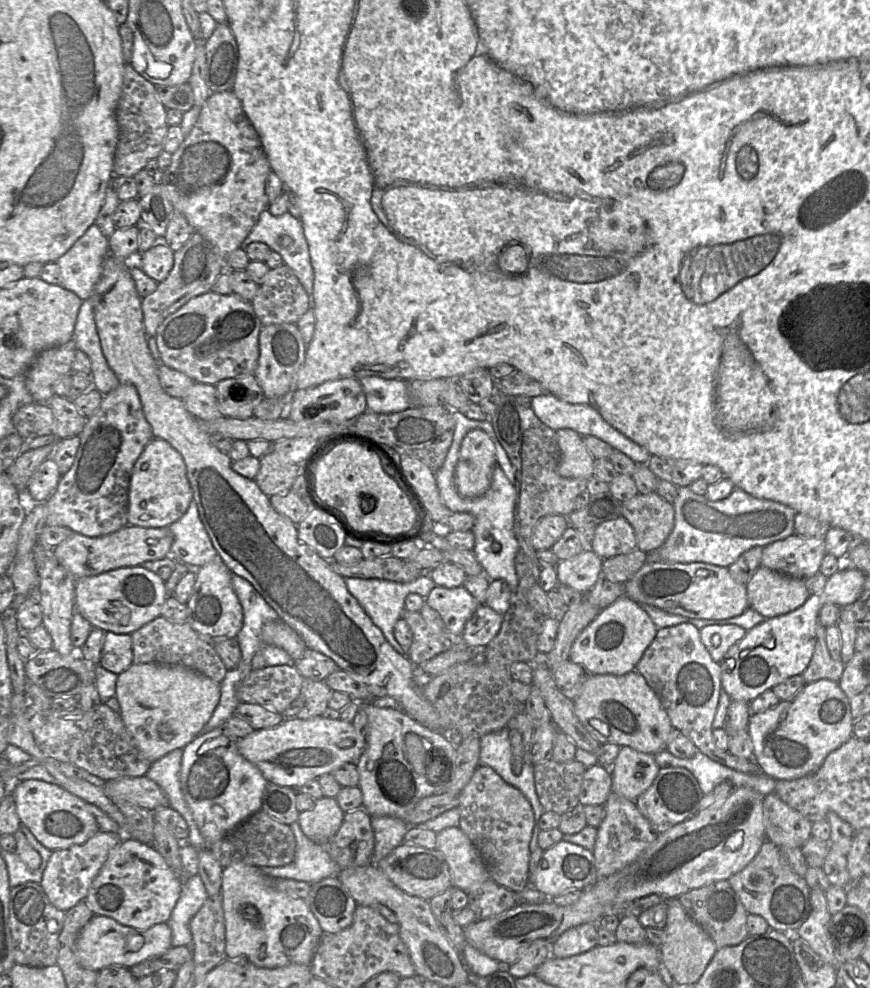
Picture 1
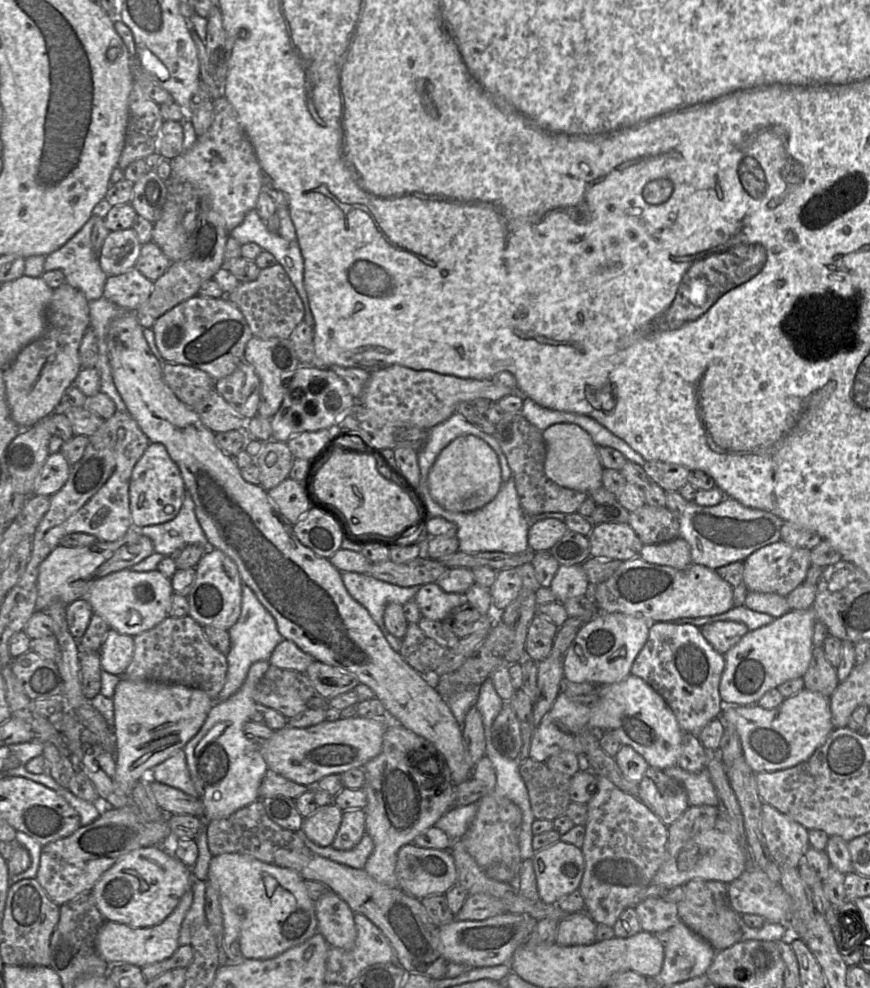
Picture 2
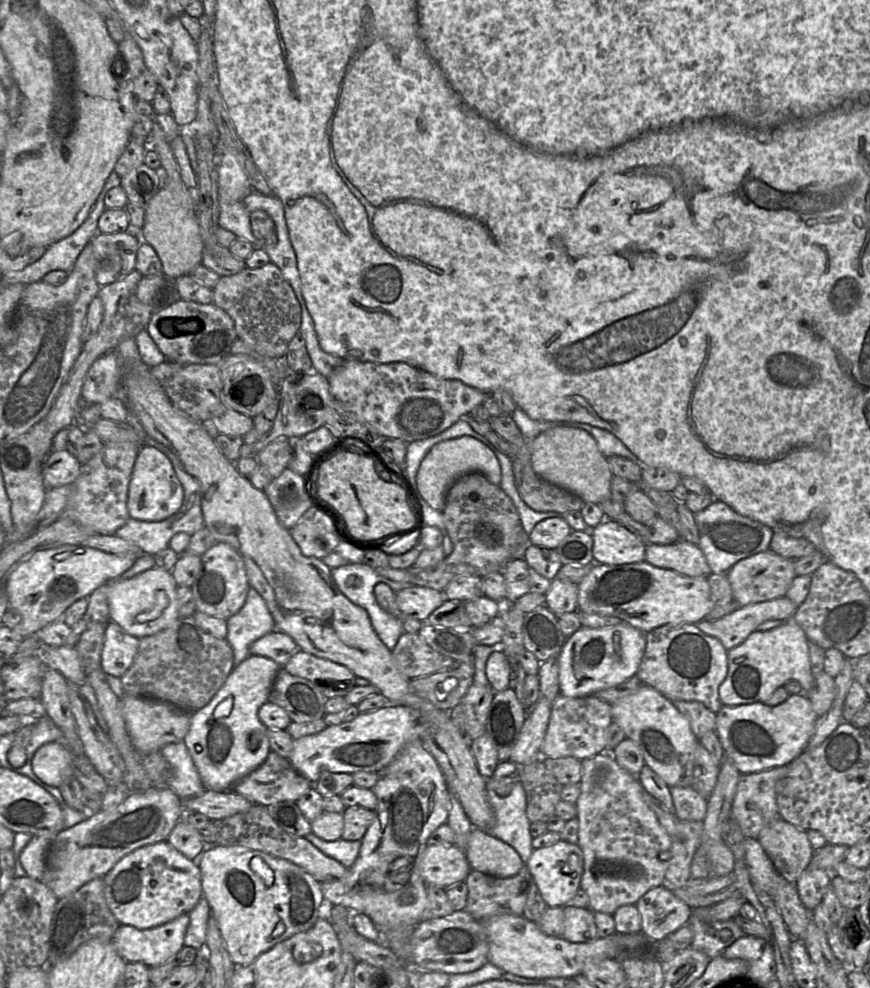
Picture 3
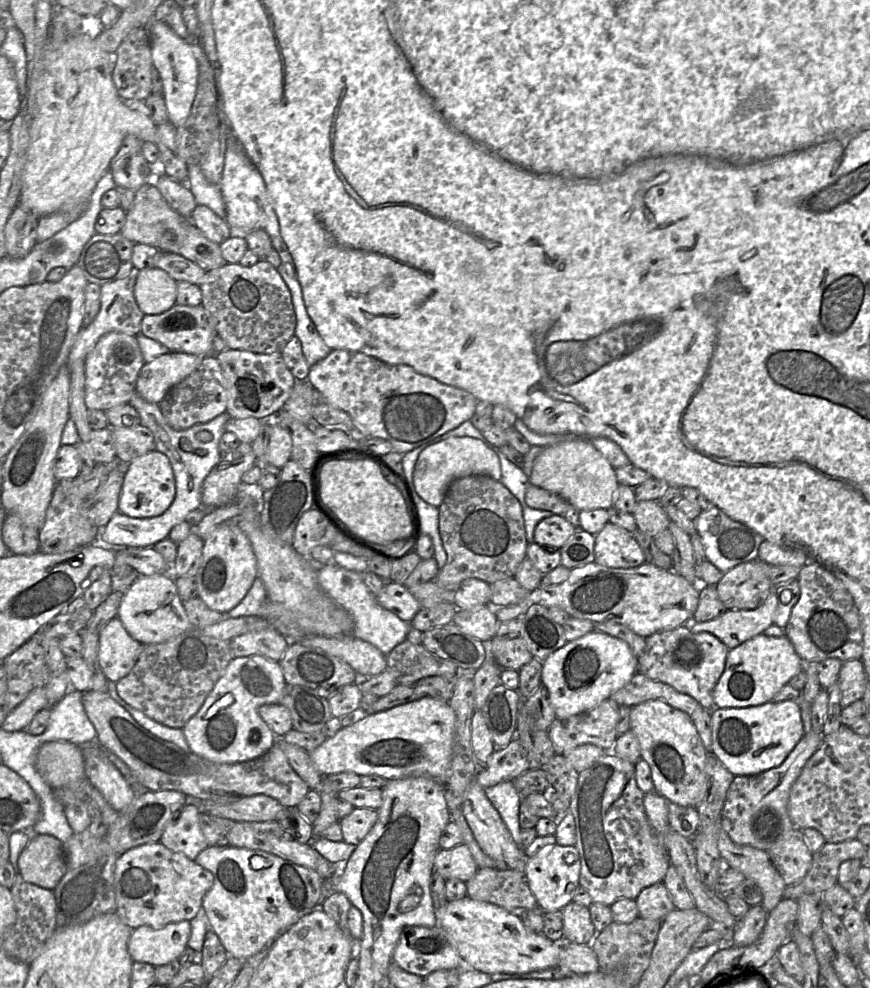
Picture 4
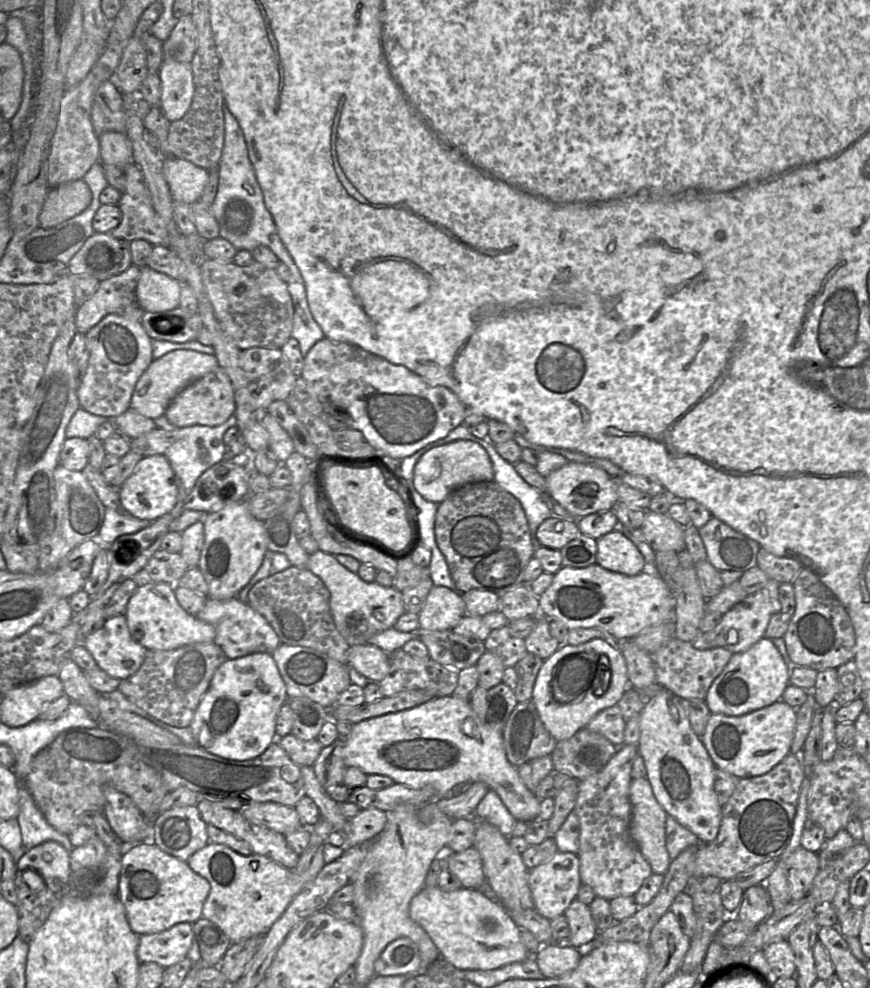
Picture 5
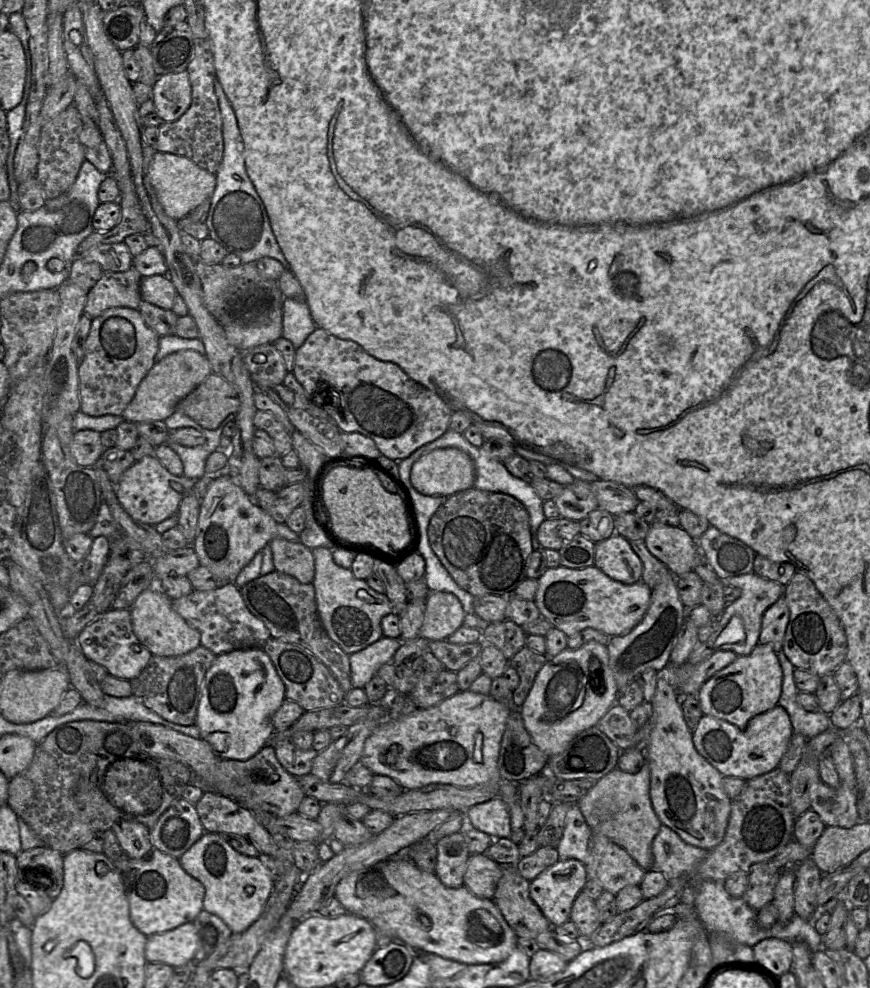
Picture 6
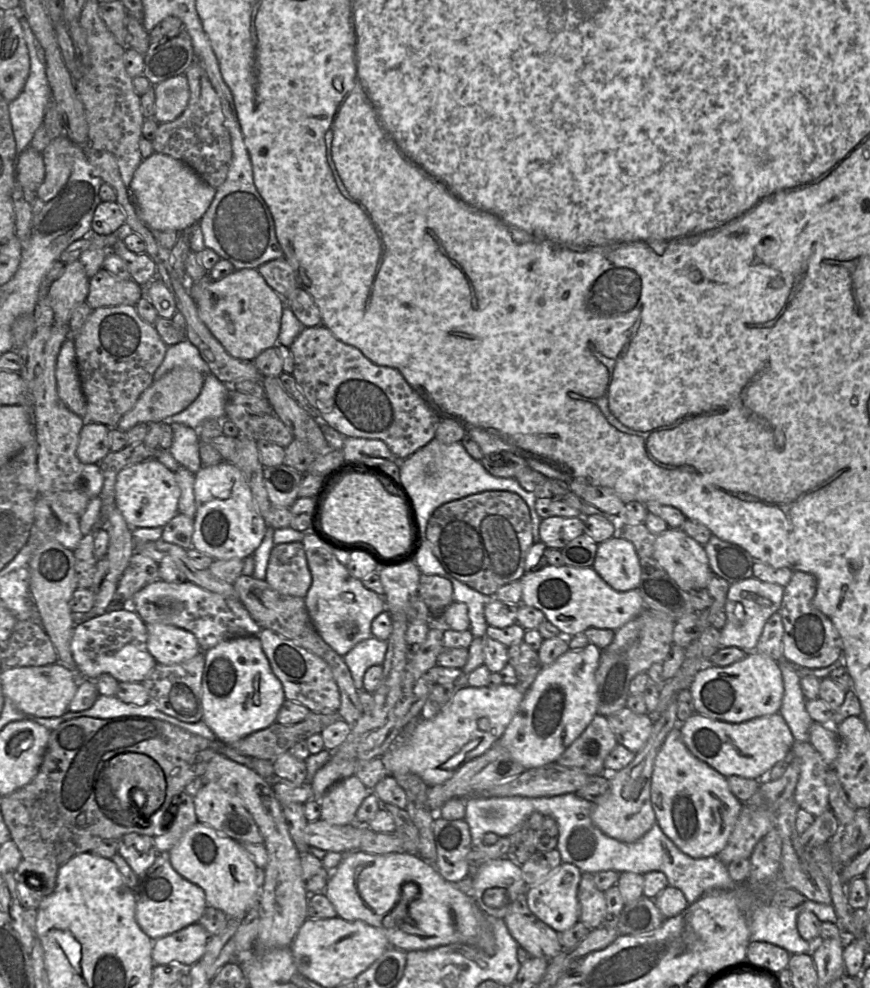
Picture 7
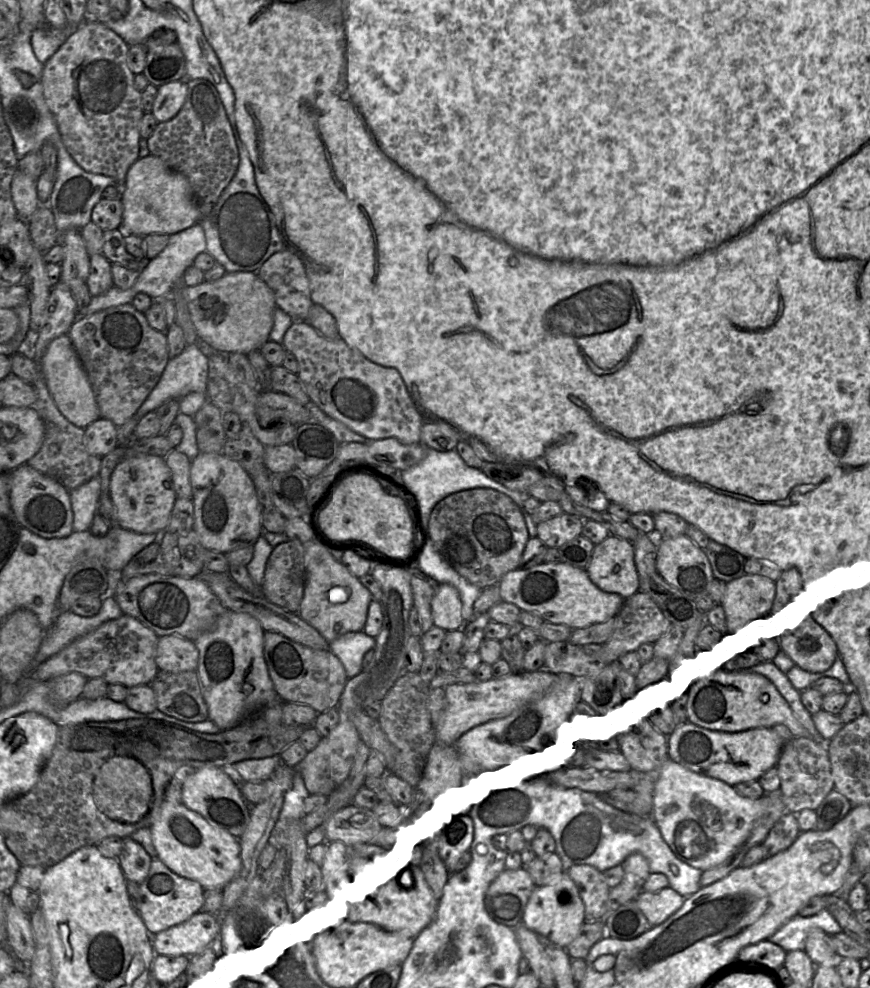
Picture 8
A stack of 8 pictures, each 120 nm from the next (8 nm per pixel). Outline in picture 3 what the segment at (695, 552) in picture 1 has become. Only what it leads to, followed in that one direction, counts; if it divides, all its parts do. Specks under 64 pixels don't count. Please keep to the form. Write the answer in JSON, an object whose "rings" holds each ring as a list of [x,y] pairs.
{"rings":[[[715,500],[704,510],[694,514],[699,532],[698,547],[703,552],[711,571],[727,573],[742,559],[769,549],[774,531],[769,526],[742,516],[726,503]]]}

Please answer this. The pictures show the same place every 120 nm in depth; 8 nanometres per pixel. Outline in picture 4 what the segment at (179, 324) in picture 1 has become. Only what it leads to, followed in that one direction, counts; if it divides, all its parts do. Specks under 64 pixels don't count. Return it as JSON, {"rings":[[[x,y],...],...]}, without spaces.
{"rings":[[[175,304],[169,310],[157,315],[144,315],[141,331],[145,337],[164,345],[171,352],[206,357],[213,353],[213,340],[217,335],[209,322],[209,316],[202,305],[185,306]]]}

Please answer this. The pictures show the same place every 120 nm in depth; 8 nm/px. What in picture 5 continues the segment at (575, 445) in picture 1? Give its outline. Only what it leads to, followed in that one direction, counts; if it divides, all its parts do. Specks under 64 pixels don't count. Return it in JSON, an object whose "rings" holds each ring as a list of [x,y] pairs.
{"rings":[[[569,461],[566,465],[550,473],[546,478],[547,493],[576,518],[612,510],[618,501],[617,485],[601,468]]]}

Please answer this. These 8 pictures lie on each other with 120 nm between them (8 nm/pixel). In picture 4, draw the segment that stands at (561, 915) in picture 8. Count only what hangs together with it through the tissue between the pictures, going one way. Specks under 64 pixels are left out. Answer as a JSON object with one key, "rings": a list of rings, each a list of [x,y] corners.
{"rings":[[[556,844],[541,855],[528,859],[525,875],[538,906],[545,913],[550,913],[564,909],[573,901],[580,886],[580,871],[581,862],[576,847]]]}

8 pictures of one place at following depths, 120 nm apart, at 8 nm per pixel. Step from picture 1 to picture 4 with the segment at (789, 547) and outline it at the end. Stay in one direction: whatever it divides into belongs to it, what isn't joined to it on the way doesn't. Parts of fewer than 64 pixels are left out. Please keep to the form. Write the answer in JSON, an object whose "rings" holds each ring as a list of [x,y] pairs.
{"rings":[[[759,559],[742,563],[726,573],[717,583],[717,592],[727,610],[753,610],[758,608],[771,591],[775,590],[768,577],[770,565]]]}

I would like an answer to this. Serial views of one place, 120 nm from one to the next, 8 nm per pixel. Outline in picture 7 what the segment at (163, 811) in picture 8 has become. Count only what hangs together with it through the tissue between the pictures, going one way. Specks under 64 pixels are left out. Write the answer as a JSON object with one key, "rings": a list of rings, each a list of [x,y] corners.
{"rings":[[[198,822],[167,853],[167,858],[177,873],[204,890],[207,906],[223,911],[229,918],[243,919],[257,906],[257,866],[241,844],[227,835]]]}

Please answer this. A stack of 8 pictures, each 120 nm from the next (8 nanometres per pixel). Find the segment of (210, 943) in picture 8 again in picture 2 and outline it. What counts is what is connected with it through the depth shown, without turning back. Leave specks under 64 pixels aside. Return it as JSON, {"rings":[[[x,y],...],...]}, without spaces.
{"rings":[[[192,886],[184,893],[175,910],[160,924],[153,927],[133,928],[106,920],[98,931],[95,946],[108,963],[129,963],[139,968],[170,958],[179,945],[182,923],[193,902]]]}

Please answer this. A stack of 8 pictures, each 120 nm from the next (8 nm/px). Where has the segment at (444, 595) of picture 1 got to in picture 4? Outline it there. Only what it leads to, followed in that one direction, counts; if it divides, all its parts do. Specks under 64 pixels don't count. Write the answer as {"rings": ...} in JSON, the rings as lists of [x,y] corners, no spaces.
{"rings":[[[386,581],[382,590],[375,594],[379,604],[395,613],[400,619],[410,623],[421,605],[404,584]]]}

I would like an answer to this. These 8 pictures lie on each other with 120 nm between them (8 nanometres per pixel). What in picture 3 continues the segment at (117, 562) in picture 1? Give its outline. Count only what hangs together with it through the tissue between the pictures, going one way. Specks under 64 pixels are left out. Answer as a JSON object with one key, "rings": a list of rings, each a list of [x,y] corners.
{"rings":[[[64,545],[33,553],[11,571],[5,584],[8,608],[16,609],[21,615],[21,621],[13,628],[14,631],[25,638],[35,635],[44,626],[61,620],[63,613],[70,605],[80,598],[87,598],[101,585],[117,580],[121,574],[133,566],[138,557],[137,554],[111,554],[81,545]]]}

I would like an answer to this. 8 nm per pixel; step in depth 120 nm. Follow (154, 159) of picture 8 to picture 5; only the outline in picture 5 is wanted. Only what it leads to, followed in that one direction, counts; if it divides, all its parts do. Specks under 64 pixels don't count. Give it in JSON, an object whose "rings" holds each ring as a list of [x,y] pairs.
{"rings":[[[174,156],[164,158],[163,174],[173,201],[189,205],[200,200],[209,180],[209,170]]]}

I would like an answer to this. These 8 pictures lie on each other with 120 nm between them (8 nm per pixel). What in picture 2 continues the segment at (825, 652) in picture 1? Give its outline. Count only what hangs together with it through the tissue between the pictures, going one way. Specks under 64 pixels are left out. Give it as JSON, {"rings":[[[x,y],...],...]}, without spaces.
{"rings":[[[813,647],[812,659],[803,676],[804,688],[830,698],[840,683],[837,670],[826,659],[824,647]]]}

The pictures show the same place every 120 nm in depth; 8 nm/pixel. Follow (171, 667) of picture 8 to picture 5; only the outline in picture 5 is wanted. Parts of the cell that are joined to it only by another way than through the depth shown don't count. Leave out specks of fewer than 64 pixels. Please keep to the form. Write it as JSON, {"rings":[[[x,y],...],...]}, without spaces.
{"rings":[[[141,581],[130,597],[124,615],[132,637],[147,650],[174,650],[195,643],[212,643],[216,634],[212,625],[185,611],[175,597],[174,585],[164,582]]]}

